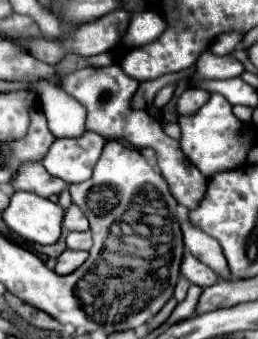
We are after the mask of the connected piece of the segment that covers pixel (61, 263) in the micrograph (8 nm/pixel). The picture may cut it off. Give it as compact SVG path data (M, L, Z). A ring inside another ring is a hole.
M64 250L56 262L56 274L72 274L76 268L80 268L88 258L88 252L76 252L76 250Z

